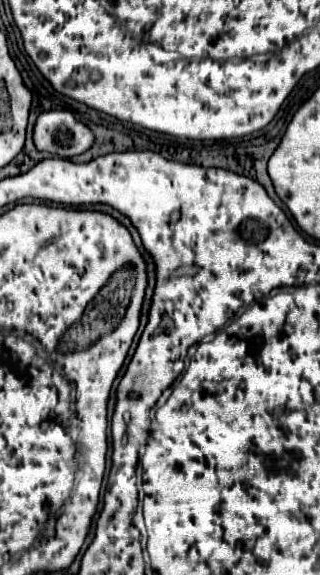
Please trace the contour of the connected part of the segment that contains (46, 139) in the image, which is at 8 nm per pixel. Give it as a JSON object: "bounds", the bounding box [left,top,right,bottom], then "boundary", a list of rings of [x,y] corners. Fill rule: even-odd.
{"bounds":[34,110,92,158],"boundary":[[[66,110],[42,112],[34,124],[34,144],[42,152],[72,158],[86,152],[92,142],[92,132]]]}

